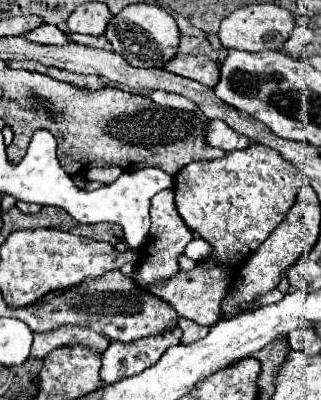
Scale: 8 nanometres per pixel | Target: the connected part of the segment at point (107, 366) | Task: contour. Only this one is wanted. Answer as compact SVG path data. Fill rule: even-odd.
M181 329L167 331L165 335L143 337L131 343L111 341L107 351L103 353L101 365L101 379L105 383L115 383L117 379L125 379L145 371L147 367L155 365L163 351L177 345L181 341Z

